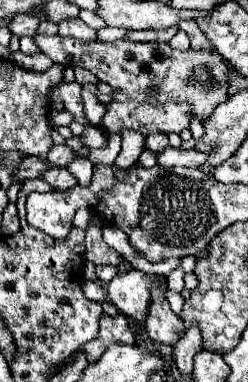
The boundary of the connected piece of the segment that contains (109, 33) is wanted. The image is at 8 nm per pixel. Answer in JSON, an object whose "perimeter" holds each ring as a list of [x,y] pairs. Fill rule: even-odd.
{"perimeter":[[[103,28],[97,32],[99,40],[119,40],[119,38],[125,38],[129,34],[129,30],[123,30],[123,28]]]}

